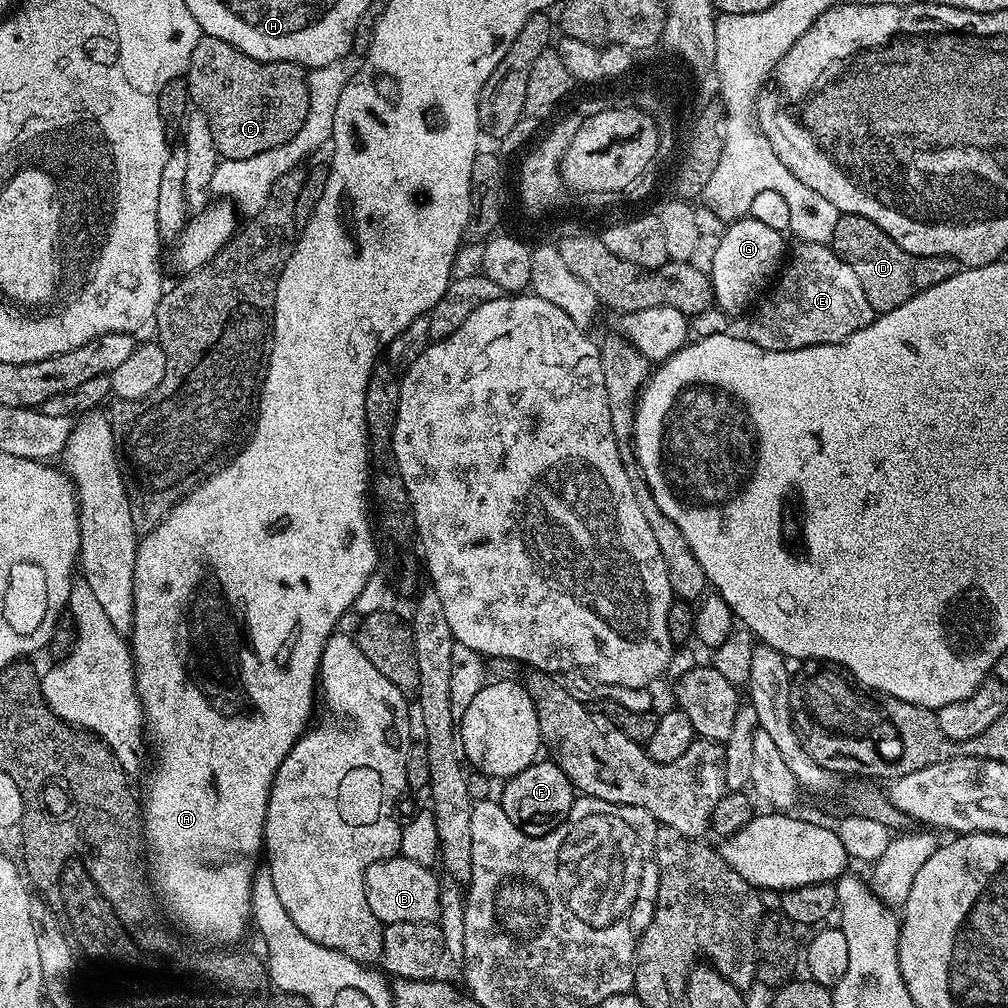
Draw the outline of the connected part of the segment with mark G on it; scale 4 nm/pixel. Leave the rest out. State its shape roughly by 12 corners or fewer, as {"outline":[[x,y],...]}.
{"outline":[[731,221],[710,273],[715,307],[747,313],[786,260],[778,230]]}

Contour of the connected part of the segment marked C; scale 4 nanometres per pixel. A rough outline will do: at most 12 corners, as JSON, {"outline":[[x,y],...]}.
{"outline":[[201,35],[186,73],[217,157],[289,144],[310,110],[301,64]]}

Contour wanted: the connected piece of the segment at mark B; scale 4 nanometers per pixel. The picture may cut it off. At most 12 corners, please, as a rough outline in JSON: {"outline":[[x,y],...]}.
{"outline":[[399,854],[374,862],[366,902],[383,925],[437,923],[441,881]]}

